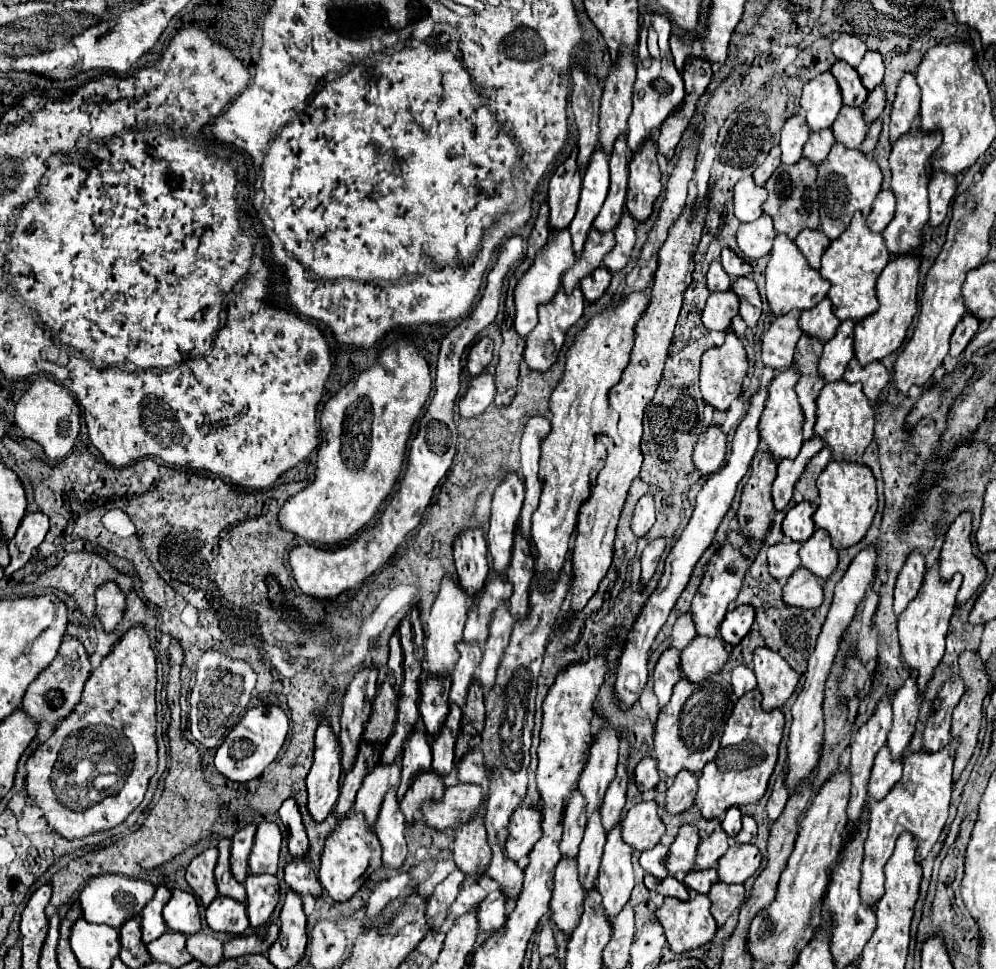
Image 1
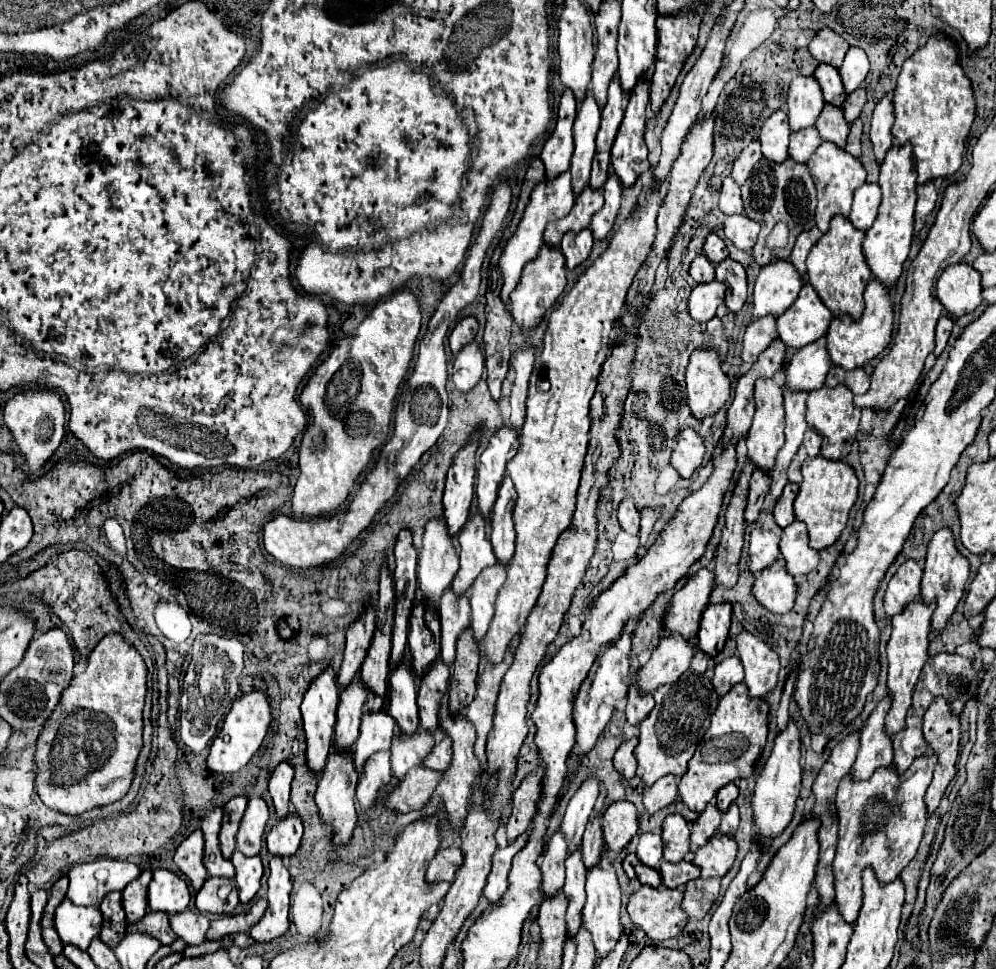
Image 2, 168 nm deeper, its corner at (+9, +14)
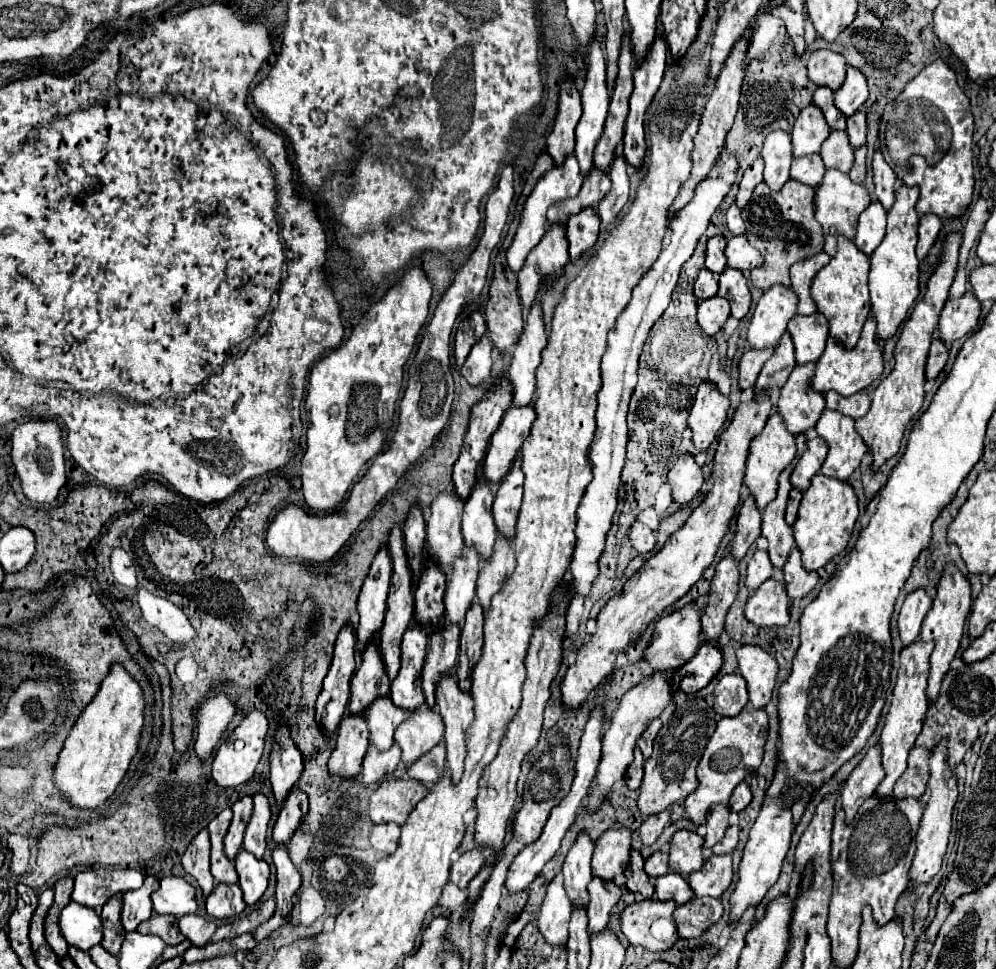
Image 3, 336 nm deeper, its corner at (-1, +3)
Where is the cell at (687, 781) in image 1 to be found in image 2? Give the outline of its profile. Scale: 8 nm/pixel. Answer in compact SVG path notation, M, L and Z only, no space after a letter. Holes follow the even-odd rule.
M666 775L658 779L652 787L644 789L644 807L648 813L656 813L658 809L674 803L678 795L678 777Z

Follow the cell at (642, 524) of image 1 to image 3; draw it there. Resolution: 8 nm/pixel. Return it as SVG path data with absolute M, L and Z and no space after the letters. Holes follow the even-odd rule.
M634 522L634 526L630 528L628 538L630 538L632 546L634 546L640 554L652 552L654 546L656 546L656 534L654 534L646 524L640 524L640 522Z

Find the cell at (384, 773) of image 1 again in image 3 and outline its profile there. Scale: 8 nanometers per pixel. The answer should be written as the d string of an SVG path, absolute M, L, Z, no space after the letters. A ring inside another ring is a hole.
M390 696L376 698L366 714L368 730L370 730L370 742L376 744L376 748L388 750L394 744L394 730L396 726L406 718L406 710L392 704Z

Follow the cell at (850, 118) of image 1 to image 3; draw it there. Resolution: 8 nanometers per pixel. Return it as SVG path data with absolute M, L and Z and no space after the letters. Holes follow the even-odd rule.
M832 132L828 136L828 140L822 144L820 156L822 156L822 162L826 168L836 168L844 174L850 172L850 168L854 164L854 150L848 144L846 132Z

